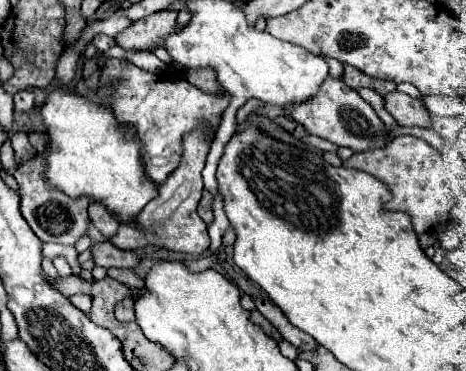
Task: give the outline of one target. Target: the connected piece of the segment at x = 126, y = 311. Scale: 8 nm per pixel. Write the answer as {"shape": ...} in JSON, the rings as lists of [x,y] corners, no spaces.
{"shape":[[[126,298],[116,304],[116,318],[118,320],[134,320],[134,300]]]}

